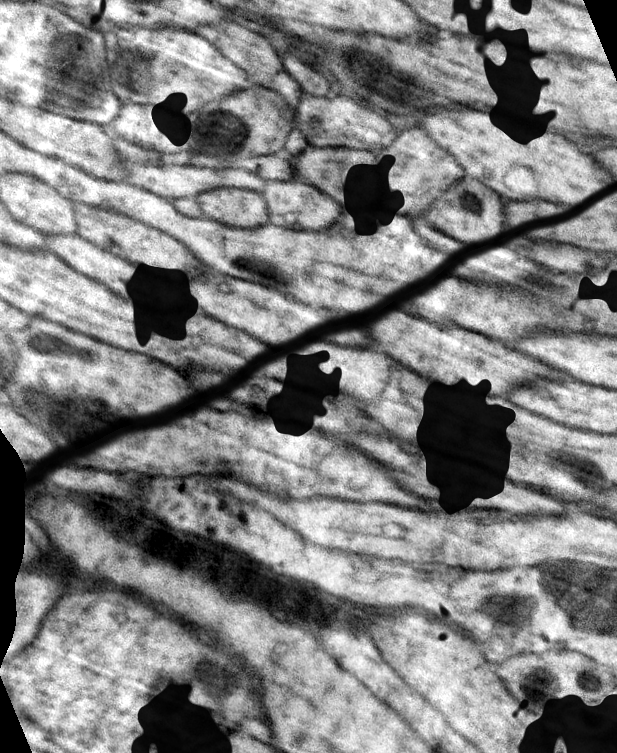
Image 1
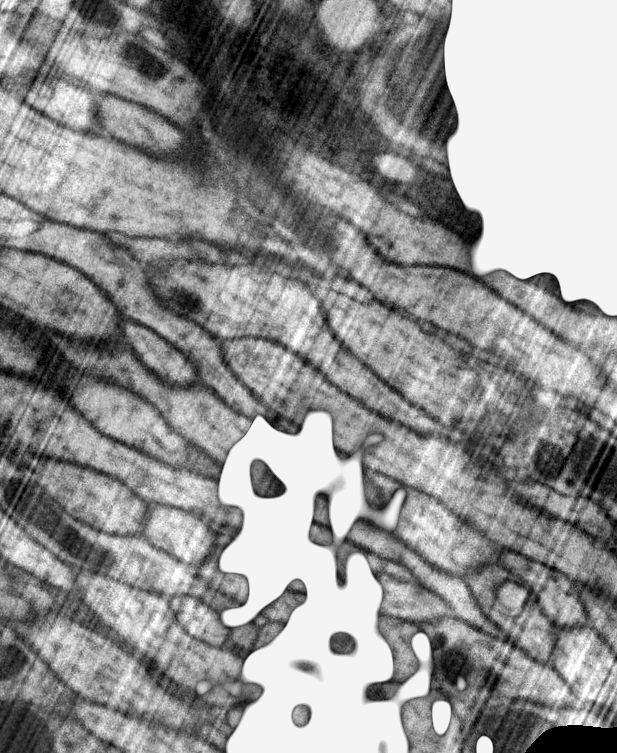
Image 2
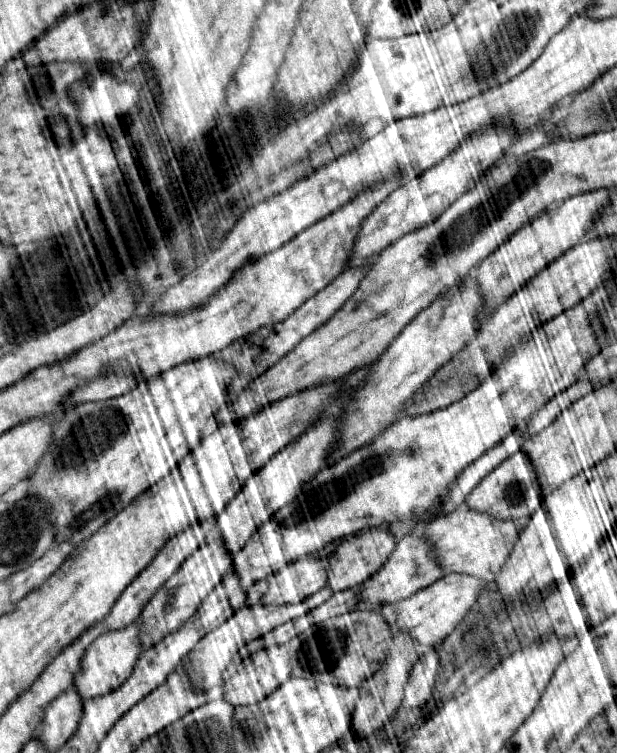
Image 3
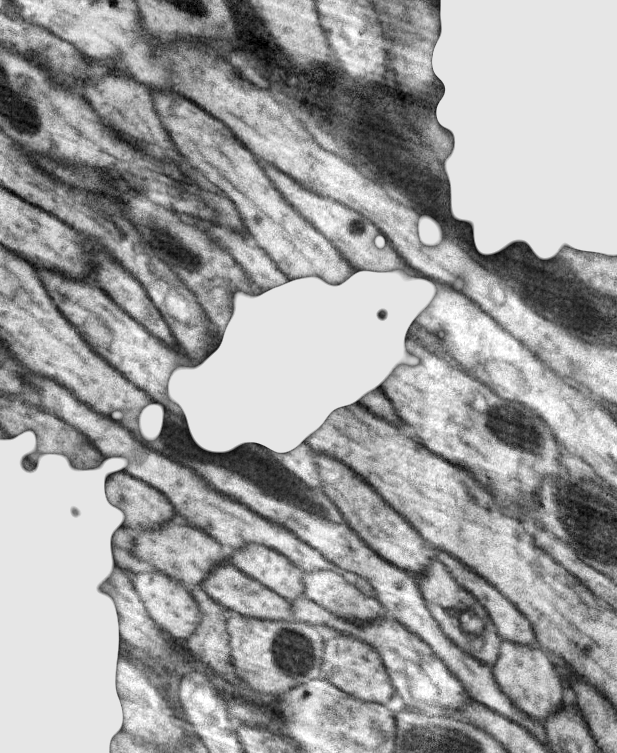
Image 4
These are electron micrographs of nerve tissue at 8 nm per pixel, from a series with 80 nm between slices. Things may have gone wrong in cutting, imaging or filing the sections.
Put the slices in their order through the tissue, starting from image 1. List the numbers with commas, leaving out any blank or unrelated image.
1, 3, 4, 2

